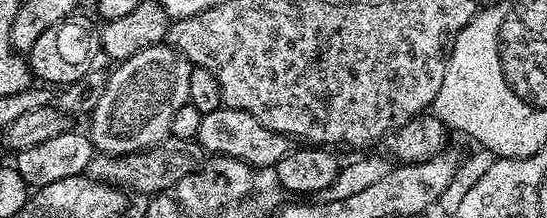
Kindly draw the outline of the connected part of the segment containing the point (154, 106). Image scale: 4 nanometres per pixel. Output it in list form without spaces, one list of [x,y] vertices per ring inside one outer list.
[[[168,44],[143,48],[127,61],[112,67],[103,96],[88,119],[87,133],[98,154],[129,155],[152,148],[170,135],[171,116],[189,100],[193,67]]]

